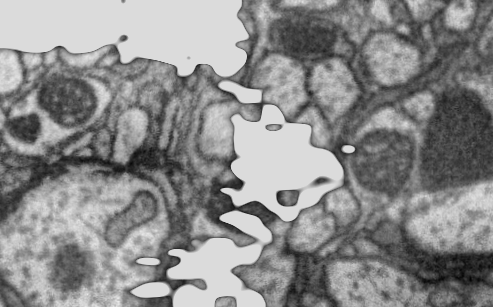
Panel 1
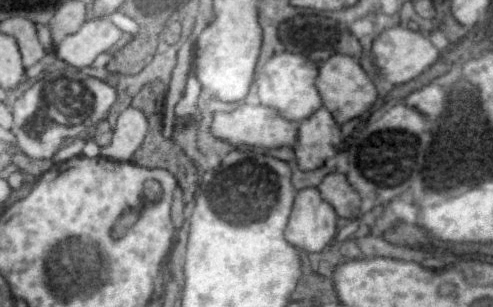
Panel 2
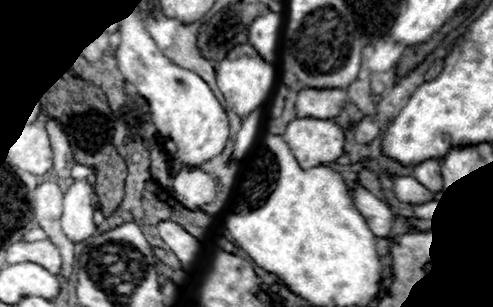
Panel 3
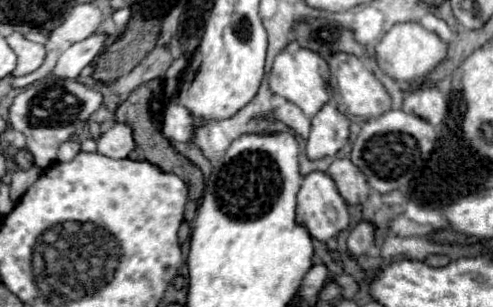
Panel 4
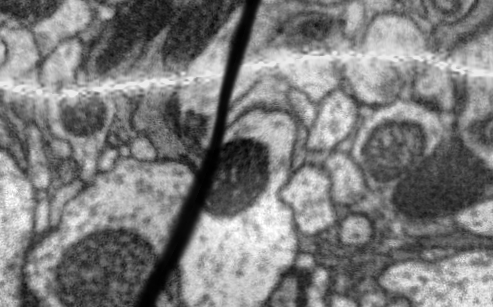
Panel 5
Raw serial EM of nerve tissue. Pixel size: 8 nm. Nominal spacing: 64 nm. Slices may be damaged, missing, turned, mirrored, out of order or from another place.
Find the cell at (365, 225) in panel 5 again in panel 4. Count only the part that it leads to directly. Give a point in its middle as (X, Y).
(362, 237)

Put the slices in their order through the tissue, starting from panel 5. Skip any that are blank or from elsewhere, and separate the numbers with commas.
5, 4, 3, 2, 1

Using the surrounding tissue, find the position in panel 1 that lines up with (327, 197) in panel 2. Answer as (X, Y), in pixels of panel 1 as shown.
(332, 203)

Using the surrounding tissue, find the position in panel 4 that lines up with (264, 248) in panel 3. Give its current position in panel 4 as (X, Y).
(201, 255)

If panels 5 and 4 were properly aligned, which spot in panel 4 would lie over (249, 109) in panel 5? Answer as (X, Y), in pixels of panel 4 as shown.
(252, 120)

